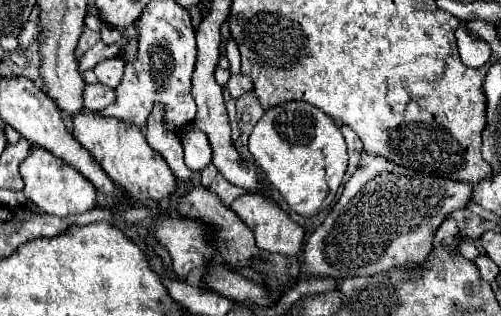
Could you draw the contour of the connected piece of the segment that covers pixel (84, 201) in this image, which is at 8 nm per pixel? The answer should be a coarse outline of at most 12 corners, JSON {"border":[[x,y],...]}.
{"border":[[48,150],[20,164],[24,196],[46,214],[98,206],[94,186]]}

